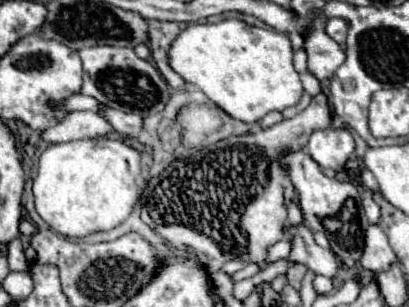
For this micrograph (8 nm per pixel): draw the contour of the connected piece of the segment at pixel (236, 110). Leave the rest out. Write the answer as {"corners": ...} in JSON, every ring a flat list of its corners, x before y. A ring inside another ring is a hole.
{"corners":[[226,18,214,24,188,24,168,50,174,72,178,72,186,82,198,86,212,102,242,122,258,122,272,110,282,112,284,108,298,104,302,96,302,82,292,66,292,56,292,44,284,34,270,28,256,28,236,18],[272,52,278,52,278,60,272,58]]}

